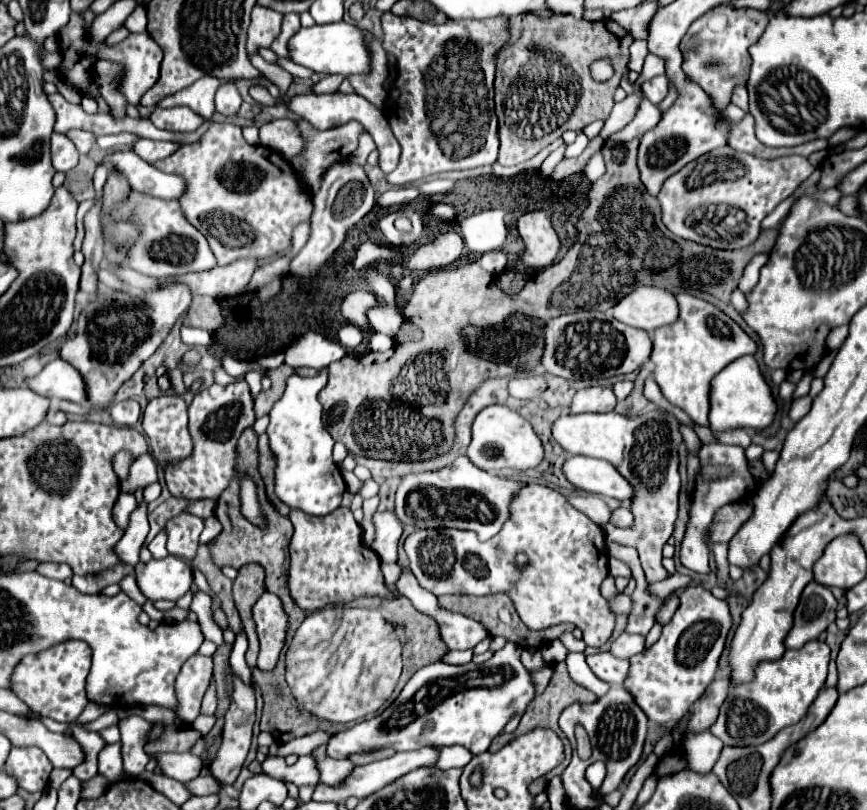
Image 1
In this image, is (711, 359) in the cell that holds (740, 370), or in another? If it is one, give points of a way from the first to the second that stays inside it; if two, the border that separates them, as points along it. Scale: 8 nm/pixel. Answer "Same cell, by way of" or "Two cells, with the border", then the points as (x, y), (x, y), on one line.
Two cells, with the border (709, 427), (711, 383), (714, 378), (729, 363), (734, 363), (745, 355), (754, 355)

